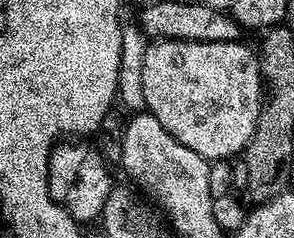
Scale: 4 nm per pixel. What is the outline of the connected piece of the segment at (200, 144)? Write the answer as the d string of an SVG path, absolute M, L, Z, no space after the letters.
M152 41L146 49L146 57L142 57L142 97L147 114L158 117L162 129L166 129L174 141L186 145L186 149L194 149L194 153L209 161L228 161L247 147L260 116L260 60L257 52L253 48L251 51L244 41Z

